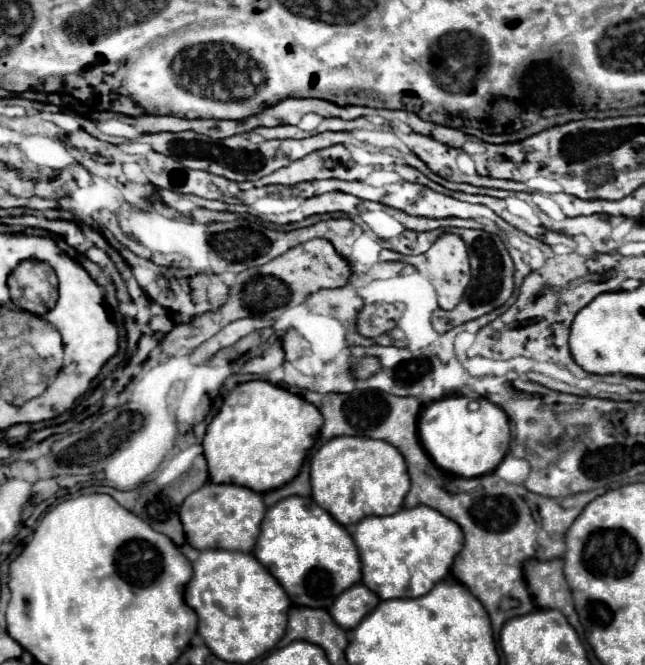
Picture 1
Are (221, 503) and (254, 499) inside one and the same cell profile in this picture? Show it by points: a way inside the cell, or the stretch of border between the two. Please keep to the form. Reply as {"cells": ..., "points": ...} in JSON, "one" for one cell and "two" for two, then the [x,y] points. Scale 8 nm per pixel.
{"cells":"one","points":[[237,504]]}

